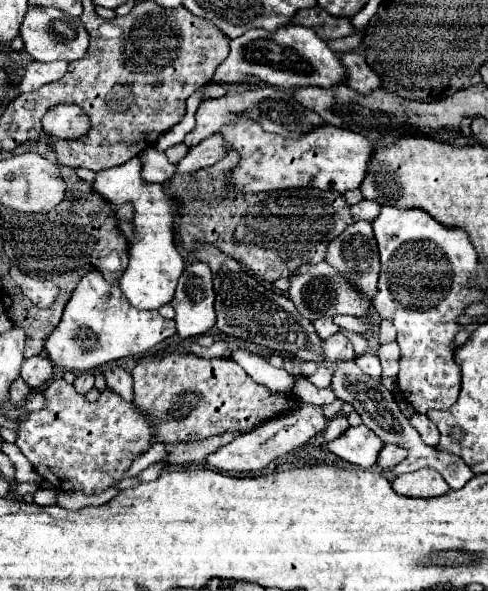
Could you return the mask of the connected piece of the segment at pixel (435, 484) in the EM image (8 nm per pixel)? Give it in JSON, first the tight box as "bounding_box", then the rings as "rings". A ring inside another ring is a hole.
{"bounding_box":[393,468,449,498],"rings":[[[423,468],[411,474],[401,474],[393,480],[393,490],[401,496],[411,498],[433,498],[449,492],[447,482],[443,482],[441,474],[431,468]]]}

